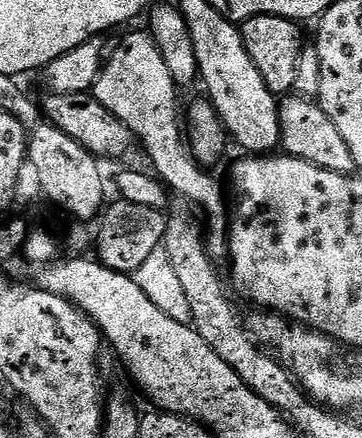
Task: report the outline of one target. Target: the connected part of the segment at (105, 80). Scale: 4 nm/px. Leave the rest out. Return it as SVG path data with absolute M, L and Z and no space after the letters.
M144 30L141 32L132 32L120 44L120 49L116 53L107 57L103 70L100 71L100 77L94 89L94 95L98 102L102 102L102 106L106 106L106 110L110 110L112 116L117 116L125 126L132 131L133 137L137 141L144 143L144 148L148 151L148 156L152 159L152 164L156 167L155 173L159 179L176 196L184 196L189 203L197 209L209 212L216 221L209 227L206 232L206 243L208 251L213 257L220 258L226 252L226 233L229 221L226 216L226 192L220 189L220 184L211 176L209 169L203 164L199 164L195 156L192 155L192 149L189 141L186 139L185 129L182 127L182 112L180 116L180 104L176 101L178 89L174 78L170 78L170 70L166 67L166 58L162 58L162 54L158 50L158 46L154 42L154 38Z

